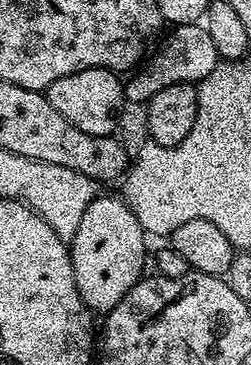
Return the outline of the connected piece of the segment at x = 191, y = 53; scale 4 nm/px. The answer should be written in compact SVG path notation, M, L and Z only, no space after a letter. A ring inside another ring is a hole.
M204 25L173 26L170 31L169 35L167 35L168 33L164 35L164 38L166 37L165 43L157 51L155 51L156 49L152 51L152 54L154 53L153 59L151 59L151 54L148 61L136 71L138 74L130 82L124 83L125 97L130 103L145 104L148 103L151 96L155 96L155 92L163 92L163 88L171 88L175 84L183 84L184 82L196 84L205 78L214 77L219 59L215 40L211 40Z

